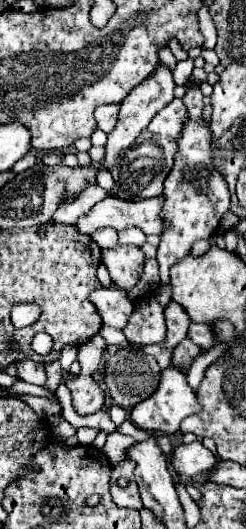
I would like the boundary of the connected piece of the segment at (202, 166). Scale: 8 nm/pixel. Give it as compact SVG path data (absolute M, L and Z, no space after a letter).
M188 87L184 95L184 105L188 109L188 121L178 137L178 151L174 157L174 167L170 169L164 181L164 207L162 207L162 225L160 245L156 249L156 261L160 267L160 285L168 285L170 267L190 253L190 247L196 239L208 239L220 227L222 215L230 209L230 193L222 175L212 165L212 131L210 121L202 117L204 101L200 87Z

